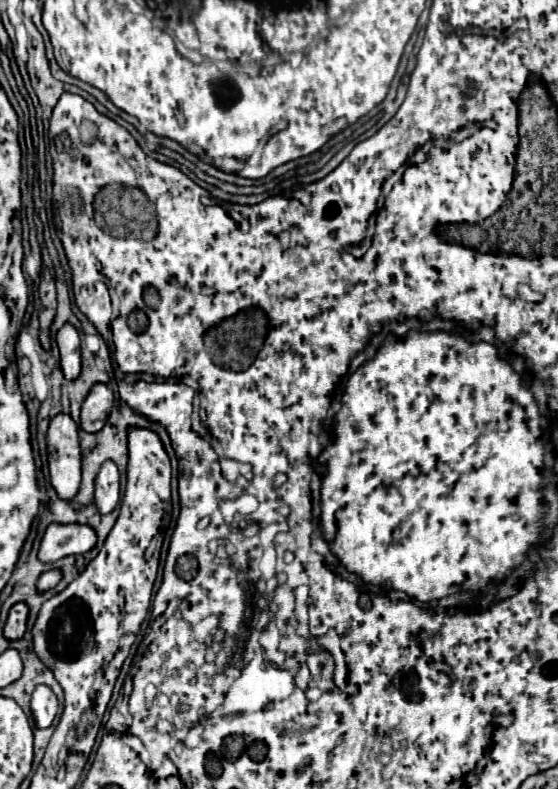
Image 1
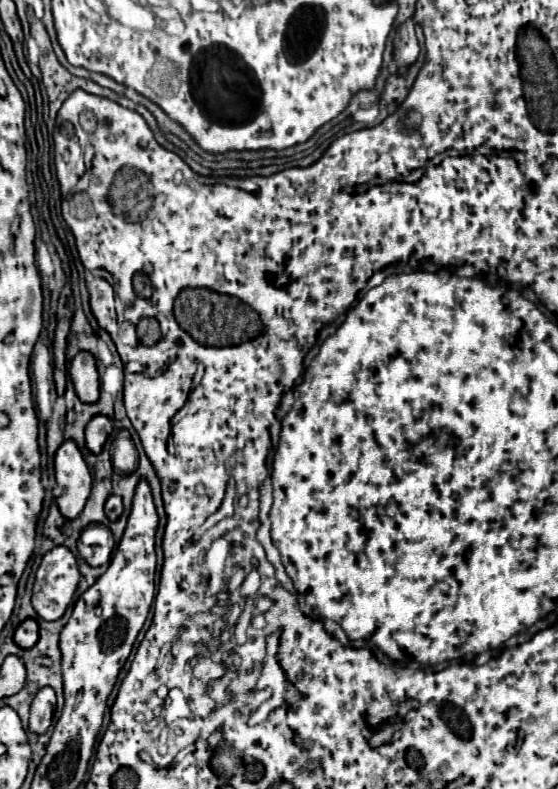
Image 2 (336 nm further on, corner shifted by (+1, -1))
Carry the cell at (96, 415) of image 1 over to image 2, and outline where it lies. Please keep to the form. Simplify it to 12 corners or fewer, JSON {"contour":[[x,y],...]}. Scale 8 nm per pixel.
{"contour":[[97,415],[89,421],[87,449],[101,453],[113,431],[109,417]]}

